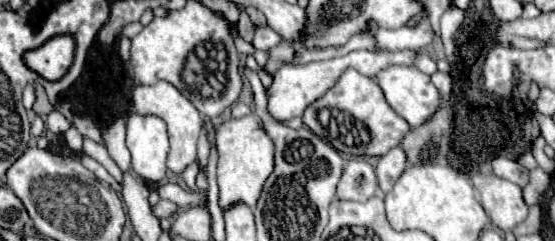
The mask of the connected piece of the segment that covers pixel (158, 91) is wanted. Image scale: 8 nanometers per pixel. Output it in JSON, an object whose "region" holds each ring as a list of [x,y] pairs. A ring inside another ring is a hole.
{"region":[[[157,82],[155,86],[135,86],[133,90],[133,108],[141,116],[159,116],[165,120],[167,130],[169,130],[169,142],[171,142],[171,152],[167,158],[167,168],[173,174],[181,174],[189,164],[197,162],[197,138],[203,126],[203,118],[197,112],[197,108],[169,82]]]}

